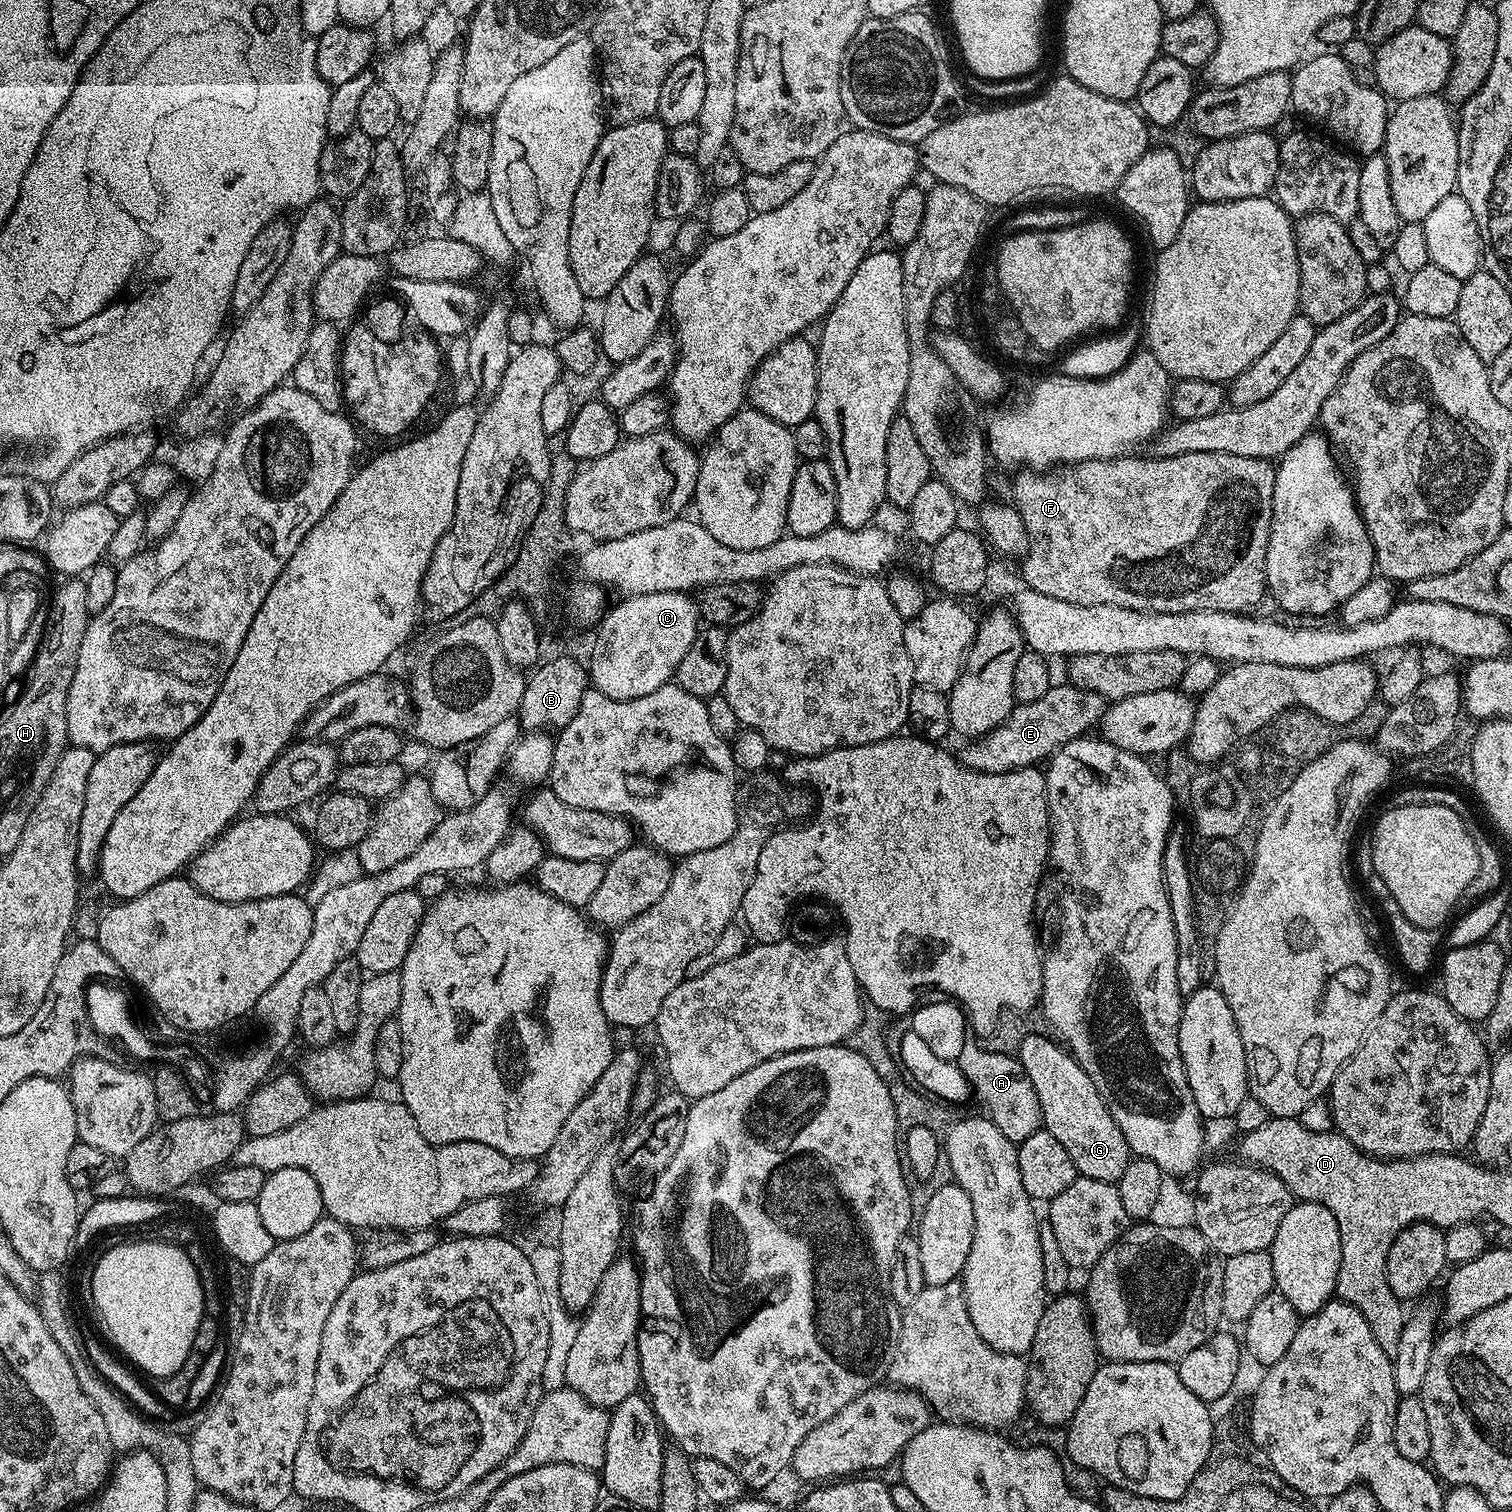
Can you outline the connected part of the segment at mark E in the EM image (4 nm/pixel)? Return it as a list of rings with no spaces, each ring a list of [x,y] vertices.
[[[1070,682],[1063,683],[1057,683],[1046,694],[1046,698],[1038,698],[1038,702],[1016,704],[1012,713],[997,728],[990,730],[985,736],[969,739],[965,743],[968,745],[958,752],[961,765],[971,772],[990,774],[1030,768],[1055,756],[1059,748],[1072,740],[1081,739],[1085,734],[1091,733],[1088,731],[1091,728],[1093,731],[1104,718],[1104,697],[1090,690],[1076,688]]]

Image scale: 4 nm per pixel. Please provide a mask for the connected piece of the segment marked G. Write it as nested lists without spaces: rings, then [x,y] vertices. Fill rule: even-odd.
[[[1029,1034],[1022,1041],[1018,1059],[1026,1070],[1030,1082],[1034,1082],[1034,1091],[1038,1094],[1038,1102],[1044,1115],[1043,1131],[1054,1134],[1054,1138],[1058,1138],[1058,1142],[1066,1146],[1066,1154],[1070,1154],[1079,1175],[1115,1184],[1122,1178],[1122,1170],[1126,1170],[1130,1159],[1128,1143],[1126,1138],[1122,1138],[1122,1130],[1118,1130],[1118,1122],[1114,1122],[1110,1110],[1104,1104],[1102,1094],[1098,1094],[1098,1086],[1090,1082],[1090,1074],[1082,1070],[1082,1066],[1072,1057],[1067,1047],[1061,1046],[1055,1039],[1047,1040],[1044,1036],[1036,1035]]]

